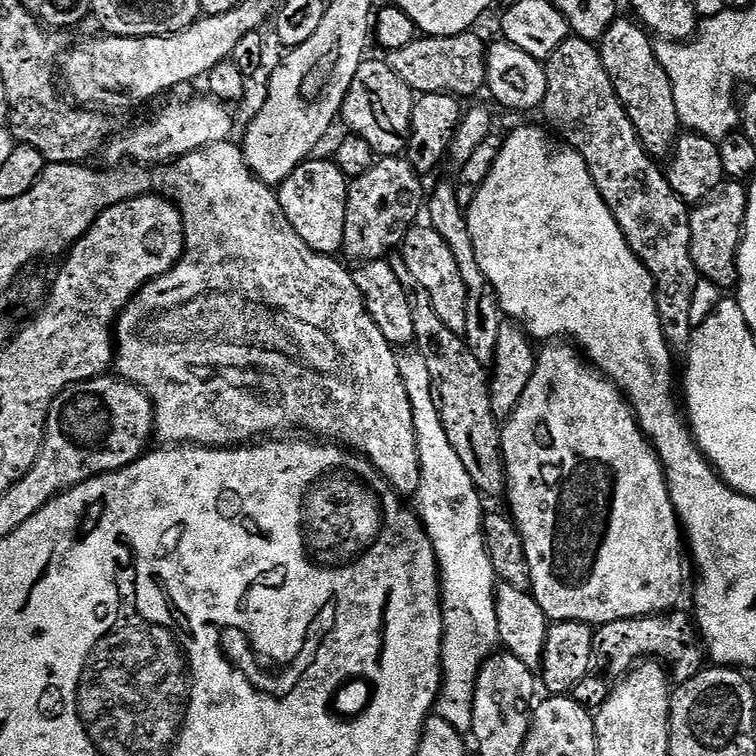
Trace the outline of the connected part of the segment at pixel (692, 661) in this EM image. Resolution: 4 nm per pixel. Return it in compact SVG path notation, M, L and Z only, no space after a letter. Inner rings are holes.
M669 611L655 616L638 616L601 624L594 631L594 650L590 654L590 670L570 695L580 705L595 710L610 698L612 689L645 658L655 658L670 666L676 684L685 684L706 664L706 645L693 617L684 612ZM672 664L672 668L671 668ZM676 675L676 676L675 676Z

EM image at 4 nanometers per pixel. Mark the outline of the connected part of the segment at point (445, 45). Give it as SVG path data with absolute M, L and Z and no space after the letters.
M469 30L457 36L424 36L410 42L410 46L402 46L402 50L387 53L386 62L402 82L412 89L413 93L446 92L449 96L465 98L472 96L479 88L483 89L488 83L488 48L475 31Z

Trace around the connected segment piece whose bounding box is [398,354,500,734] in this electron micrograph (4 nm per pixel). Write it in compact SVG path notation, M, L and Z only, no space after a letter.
M423 355L399 357L400 377L408 391L414 414L414 430L420 455L420 485L414 494L414 500L420 503L418 515L424 531L428 533L432 549L436 555L436 567L440 582L440 607L444 614L443 636L440 639L440 694L436 697L435 711L450 726L468 734L472 731L472 703L476 678L485 660L497 651L500 644L498 630L498 614L496 613L496 571L490 562L490 554L484 545L485 509L480 509L482 494L474 486L470 474L466 474L466 466L462 466L462 458L454 454L454 446L450 446L450 438L446 438L446 430L442 426L442 418L438 414L436 398L432 394L432 379Z

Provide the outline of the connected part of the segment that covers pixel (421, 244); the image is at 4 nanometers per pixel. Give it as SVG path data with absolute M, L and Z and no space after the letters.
M409 227L404 236L402 255L410 274L414 274L414 282L426 294L430 294L430 302L434 306L434 314L442 318L442 322L450 330L463 334L466 330L466 282L462 282L462 273L458 270L458 262L454 262L454 254L450 254L450 246L432 227Z

